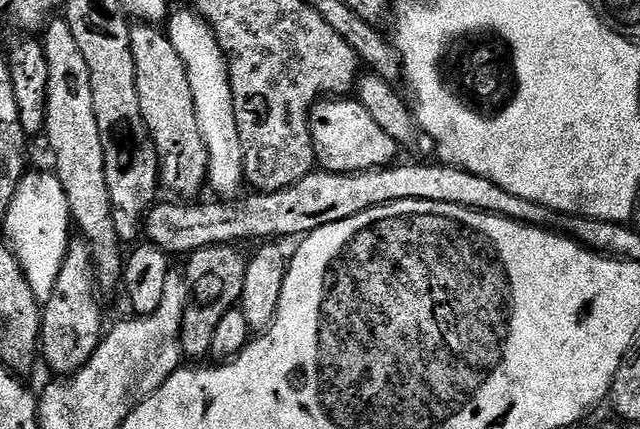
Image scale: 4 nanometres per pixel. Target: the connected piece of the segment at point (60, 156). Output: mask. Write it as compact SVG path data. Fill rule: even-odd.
M65 20L51 21L40 41L48 64L44 130L50 133L50 146L58 165L56 173L68 196L69 217L82 228L81 237L89 242L94 253L98 285L103 291L110 290L122 282L124 250L122 254L123 247L112 220L114 209L104 168L106 153L96 124L96 108L92 104L92 76L76 44L76 36L72 36L72 28Z

